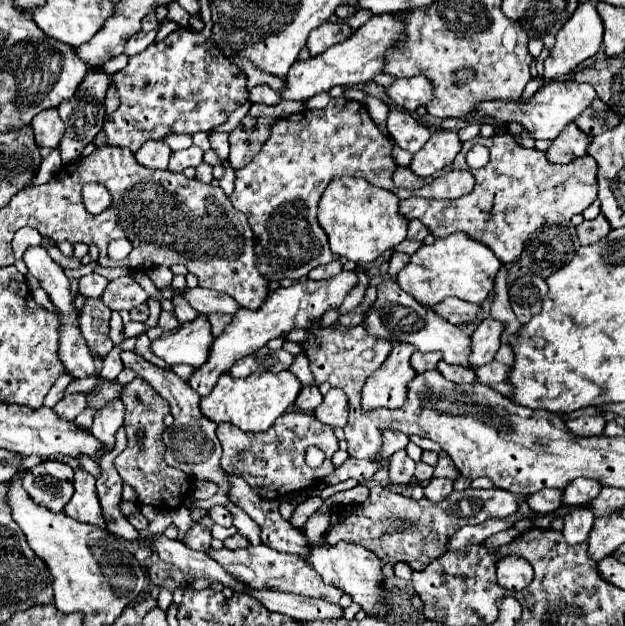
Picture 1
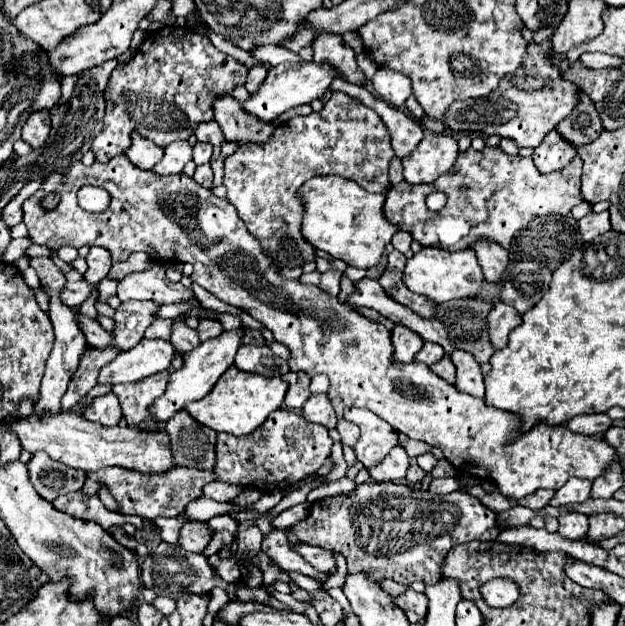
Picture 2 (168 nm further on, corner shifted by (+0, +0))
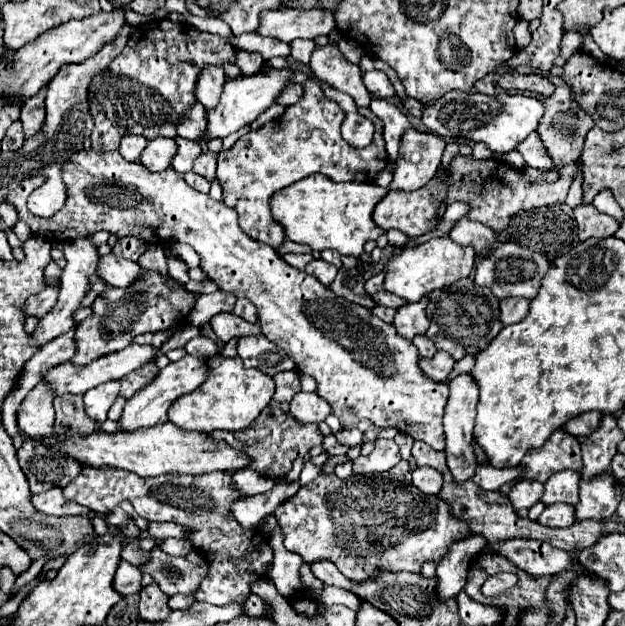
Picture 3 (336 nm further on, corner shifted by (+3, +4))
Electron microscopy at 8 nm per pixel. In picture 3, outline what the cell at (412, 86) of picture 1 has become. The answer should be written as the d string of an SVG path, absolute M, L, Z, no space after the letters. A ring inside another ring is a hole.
M382 71L364 73L362 75L362 83L364 83L364 87L368 89L368 93L372 97L378 97L378 99L394 97L394 87L392 87L392 83L388 81L388 77Z

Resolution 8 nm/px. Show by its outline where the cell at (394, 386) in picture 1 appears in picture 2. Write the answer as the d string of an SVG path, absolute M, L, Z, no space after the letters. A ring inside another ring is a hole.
M395 325L395 329L391 331L391 339L395 347L393 353L395 363L411 363L413 355L423 347L423 339L403 325Z

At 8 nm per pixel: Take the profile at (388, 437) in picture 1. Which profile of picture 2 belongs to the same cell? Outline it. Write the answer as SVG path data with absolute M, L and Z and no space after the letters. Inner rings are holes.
M345 409L345 419L357 423L361 427L361 437L357 441L357 445L353 447L357 459L367 467L377 467L385 455L399 445L397 439L397 431L383 421L381 417L377 417L375 413L371 413L369 409Z

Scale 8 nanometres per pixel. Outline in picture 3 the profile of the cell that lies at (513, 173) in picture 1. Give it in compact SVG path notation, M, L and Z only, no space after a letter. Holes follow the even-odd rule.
M454 157L452 169L450 169L450 179L444 179L444 173L438 173L426 187L422 187L418 191L410 191L410 193L388 191L388 195L376 205L372 219L384 231L398 229L398 231L406 233L408 237L420 237L420 235L426 235L436 229L438 221L436 221L434 213L442 201L446 201L446 203L464 201L472 207L472 211L468 213L470 219L480 221L494 231L502 231L502 229L506 229L510 217L522 209L536 209L536 207L544 207L544 205L564 203L576 169L578 169L578 165L562 167L562 169L558 169L560 171L558 181L538 185L532 181L542 171L536 171L532 167L518 171L518 169L512 169L506 163L494 161L494 159L476 161L472 157Z

